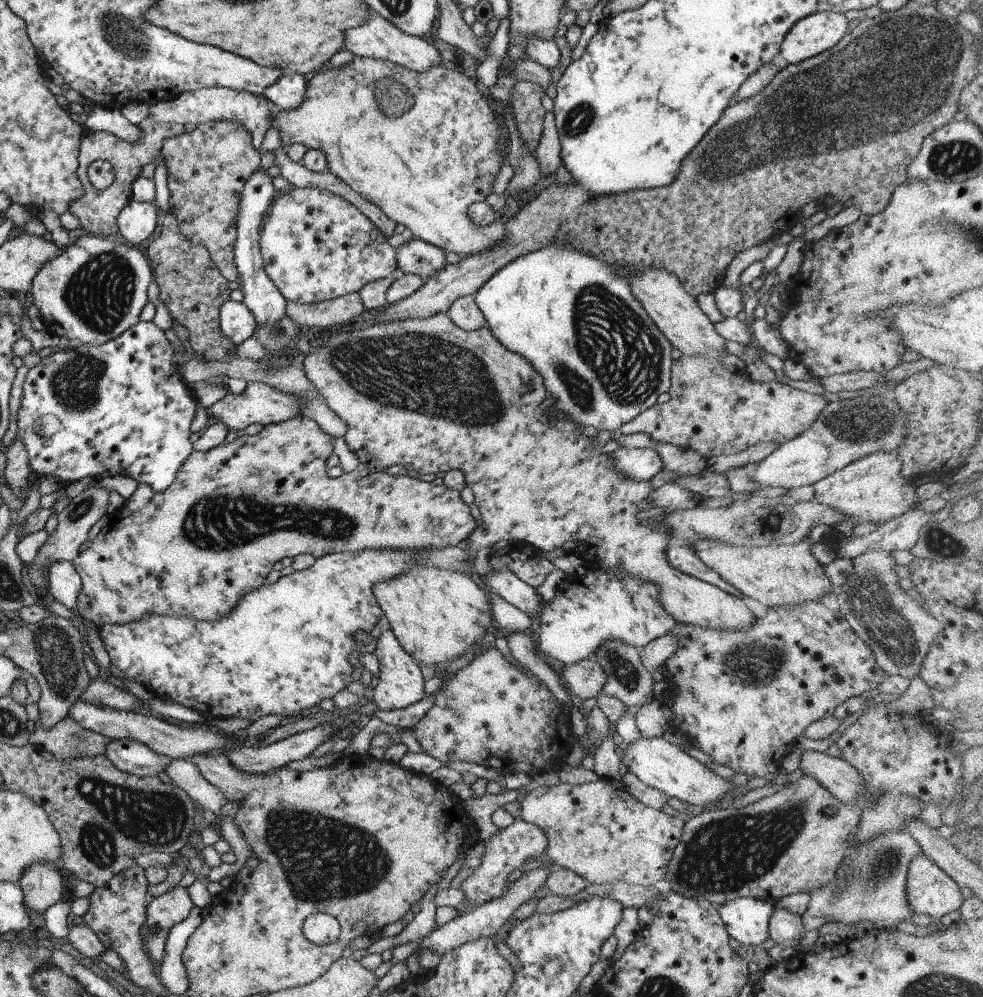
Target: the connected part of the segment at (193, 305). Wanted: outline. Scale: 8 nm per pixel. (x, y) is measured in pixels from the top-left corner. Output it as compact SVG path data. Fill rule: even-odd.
M169 212L158 217L156 232L146 245L146 261L152 268L158 286L158 298L166 306L176 324L188 330L191 353L198 352L205 360L229 360L235 349L220 331L219 307L229 300L227 280L221 276L207 249L191 244L178 229L176 218Z

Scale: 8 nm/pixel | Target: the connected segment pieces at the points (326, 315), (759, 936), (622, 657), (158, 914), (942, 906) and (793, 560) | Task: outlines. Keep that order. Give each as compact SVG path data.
M359 293L344 294L334 299L297 304L286 301L284 314L287 315L297 328L319 326L331 328L339 324L349 325L355 316L359 316L364 309Z
M739 897L716 906L726 933L743 946L768 944L768 922L774 906L770 900Z
M609 641L602 644L592 655L593 660L598 662L605 673L605 684L602 686L601 694L618 698L624 705L636 709L646 705L653 698L653 679L637 655L635 647L627 646L619 641Z
M178 885L157 898L149 899L139 934L143 950L146 951L147 958L150 958L157 974L164 957L169 929L185 920L192 906L186 888Z
M924 854L916 855L908 866L904 891L908 907L912 912L926 914L929 918L932 918L931 923L952 919L957 908L963 902L957 884Z
M805 540L792 545L738 547L717 541L692 541L688 543L699 560L713 569L729 583L741 597L757 600L759 604L773 607L818 602L823 596L834 593L831 581L825 576L824 565L815 561Z

